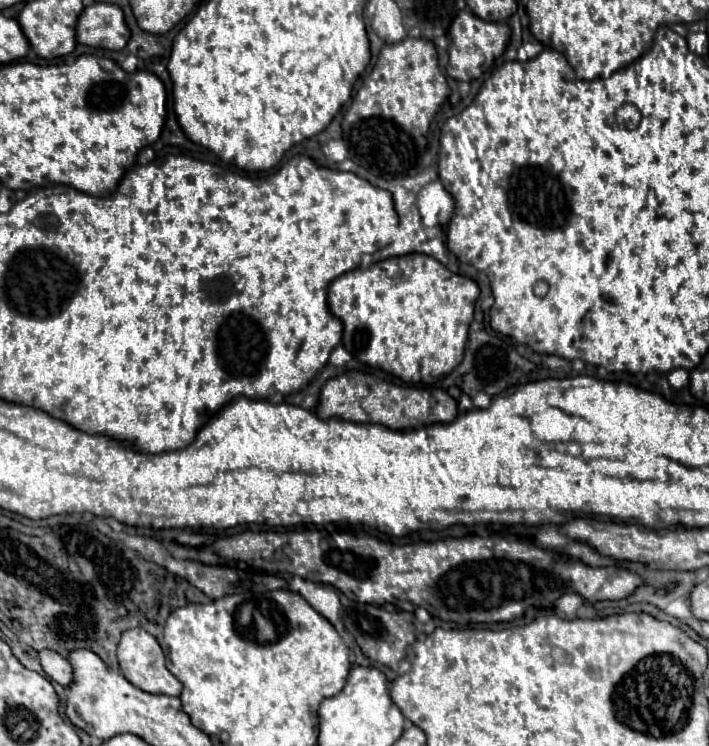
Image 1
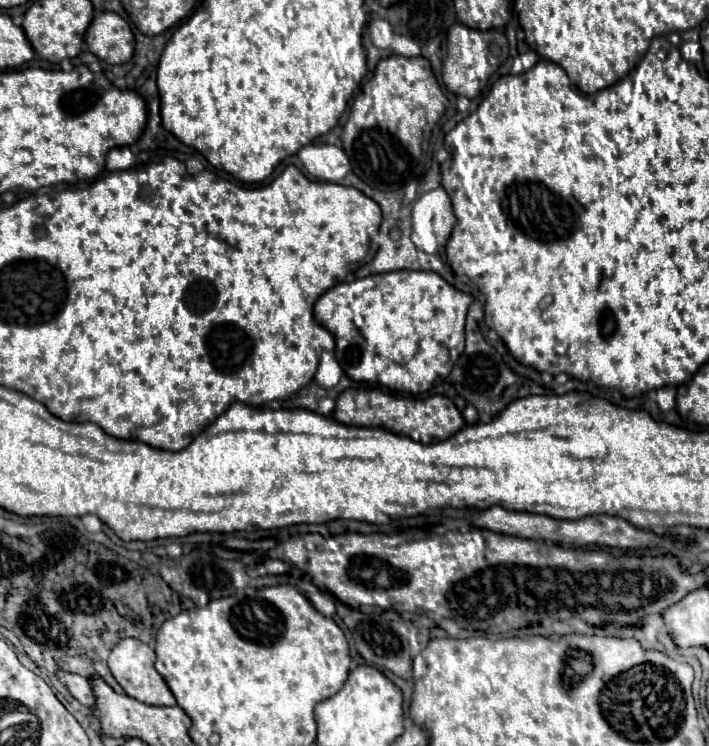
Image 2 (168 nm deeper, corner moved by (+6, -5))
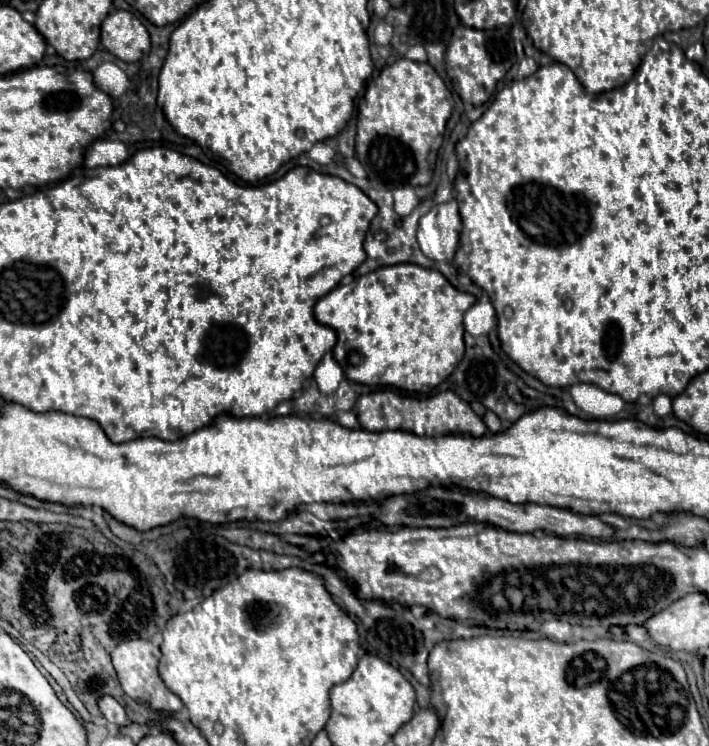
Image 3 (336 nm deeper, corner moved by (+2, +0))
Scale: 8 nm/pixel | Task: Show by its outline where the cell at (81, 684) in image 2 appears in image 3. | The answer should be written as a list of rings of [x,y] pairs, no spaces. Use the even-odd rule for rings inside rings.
[[[102,696],[98,704],[100,704],[100,710],[102,710],[104,718],[106,718],[110,724],[114,724],[114,726],[118,726],[118,728],[132,724],[132,720],[126,716],[126,710],[124,710],[124,708],[120,706],[120,702],[116,702],[112,696]]]

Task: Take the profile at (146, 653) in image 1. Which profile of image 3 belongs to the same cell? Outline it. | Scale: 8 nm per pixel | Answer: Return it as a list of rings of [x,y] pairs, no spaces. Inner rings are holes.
[[[126,640],[116,646],[112,652],[112,664],[116,668],[118,680],[122,684],[122,690],[136,702],[148,704],[156,712],[166,712],[166,714],[176,714],[184,708],[182,700],[174,696],[166,684],[158,676],[158,660],[160,660],[160,648],[154,646],[148,640]]]

